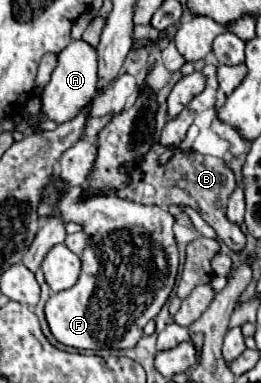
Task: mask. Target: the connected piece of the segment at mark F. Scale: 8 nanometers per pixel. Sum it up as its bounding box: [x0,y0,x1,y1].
[45,186,179,350]

